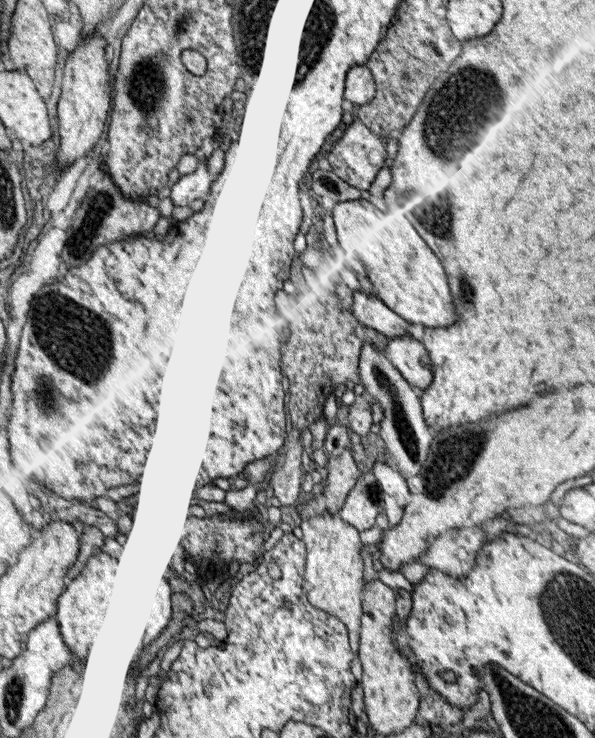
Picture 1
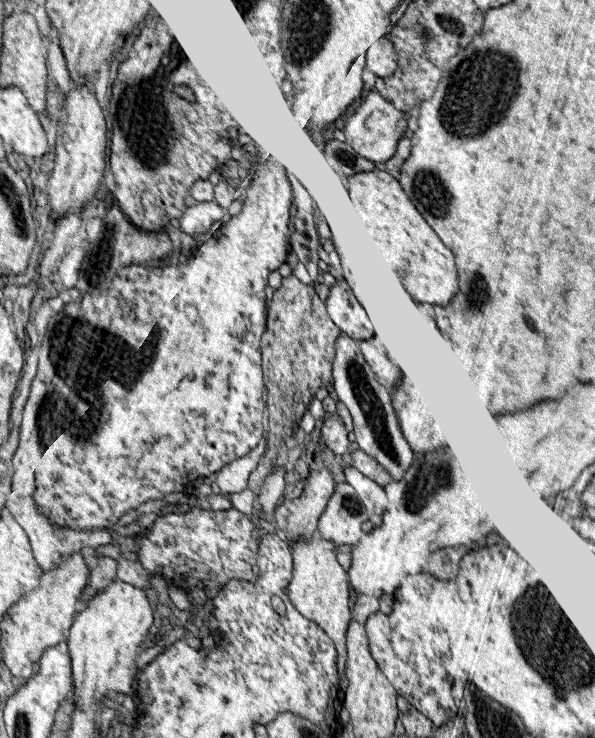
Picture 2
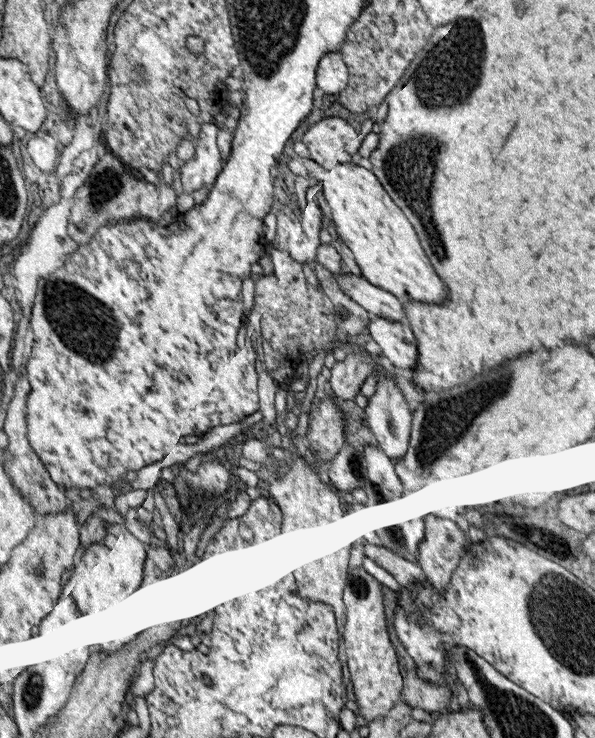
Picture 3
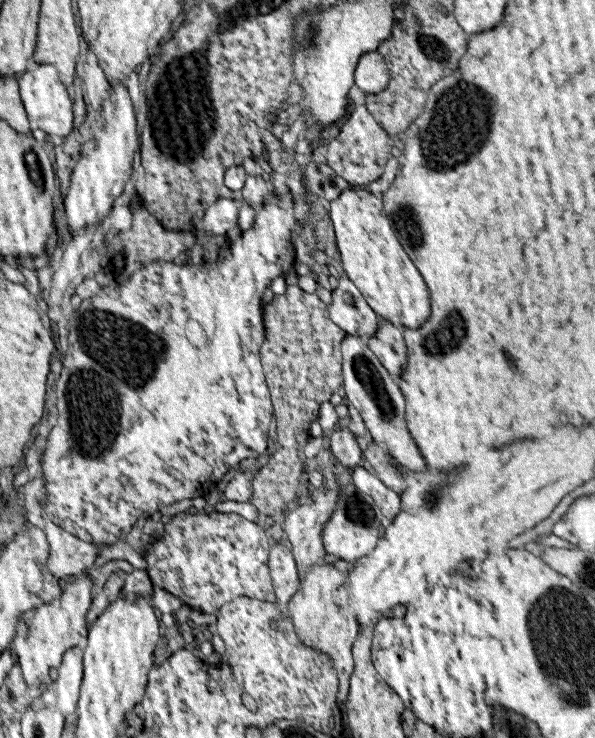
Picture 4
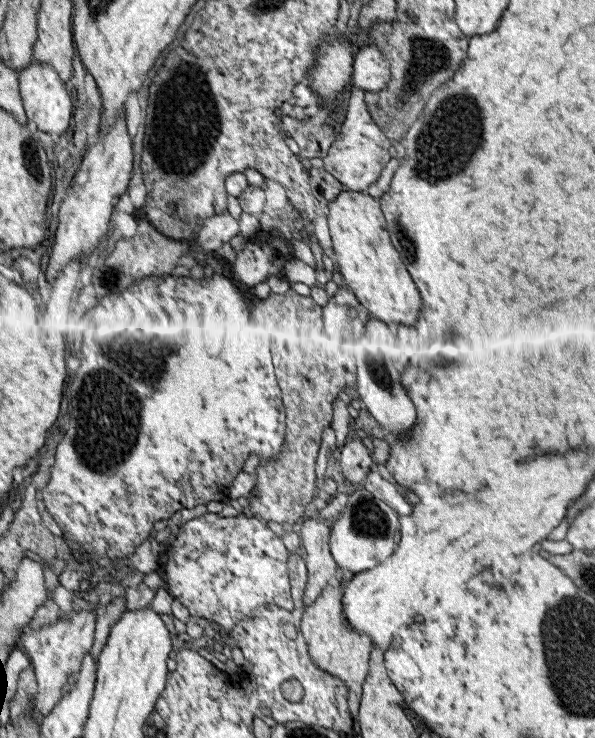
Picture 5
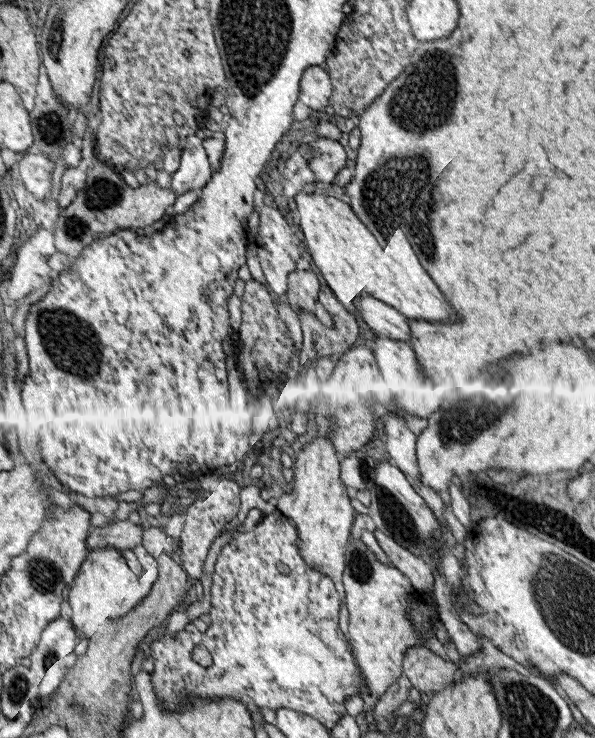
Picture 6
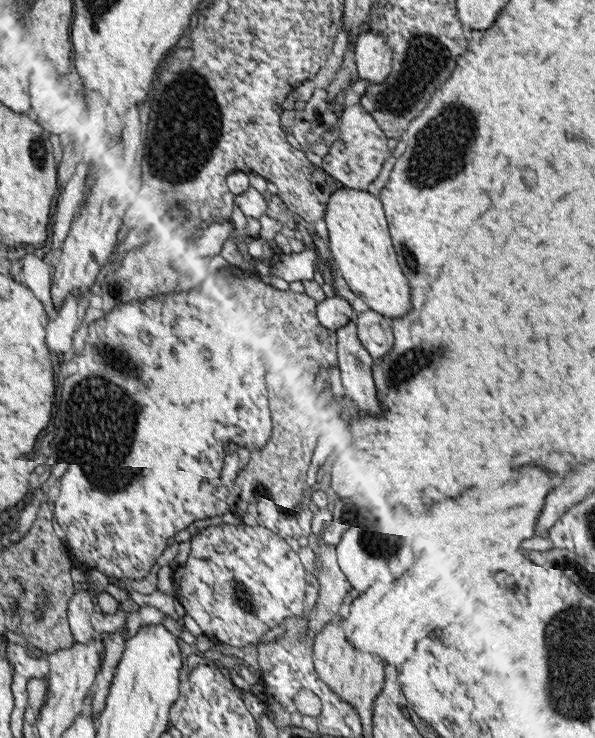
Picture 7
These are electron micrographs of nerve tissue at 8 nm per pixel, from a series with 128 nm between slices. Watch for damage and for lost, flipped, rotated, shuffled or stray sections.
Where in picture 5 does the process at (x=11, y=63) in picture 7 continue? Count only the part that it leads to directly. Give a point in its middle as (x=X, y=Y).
(x=0, y=84)

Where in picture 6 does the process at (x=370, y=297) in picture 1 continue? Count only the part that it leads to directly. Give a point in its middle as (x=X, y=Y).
(x=381, y=319)

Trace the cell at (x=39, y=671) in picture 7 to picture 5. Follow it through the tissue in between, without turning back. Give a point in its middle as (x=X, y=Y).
(x=19, y=660)

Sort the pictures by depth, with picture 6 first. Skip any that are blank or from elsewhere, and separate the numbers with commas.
6, 3, 1, 2, 4, 5, 7

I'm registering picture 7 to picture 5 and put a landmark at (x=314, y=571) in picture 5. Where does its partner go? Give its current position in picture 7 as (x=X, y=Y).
(x=321, y=578)

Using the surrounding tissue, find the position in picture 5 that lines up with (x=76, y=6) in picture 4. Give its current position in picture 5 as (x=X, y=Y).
(x=68, y=6)

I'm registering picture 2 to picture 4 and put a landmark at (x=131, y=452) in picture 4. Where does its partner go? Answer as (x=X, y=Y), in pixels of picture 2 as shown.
(x=124, y=453)

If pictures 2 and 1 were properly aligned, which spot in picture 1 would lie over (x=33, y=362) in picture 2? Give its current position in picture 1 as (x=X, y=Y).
(x=23, y=340)

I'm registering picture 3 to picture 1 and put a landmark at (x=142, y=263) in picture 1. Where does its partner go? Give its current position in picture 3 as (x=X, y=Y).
(x=158, y=259)

